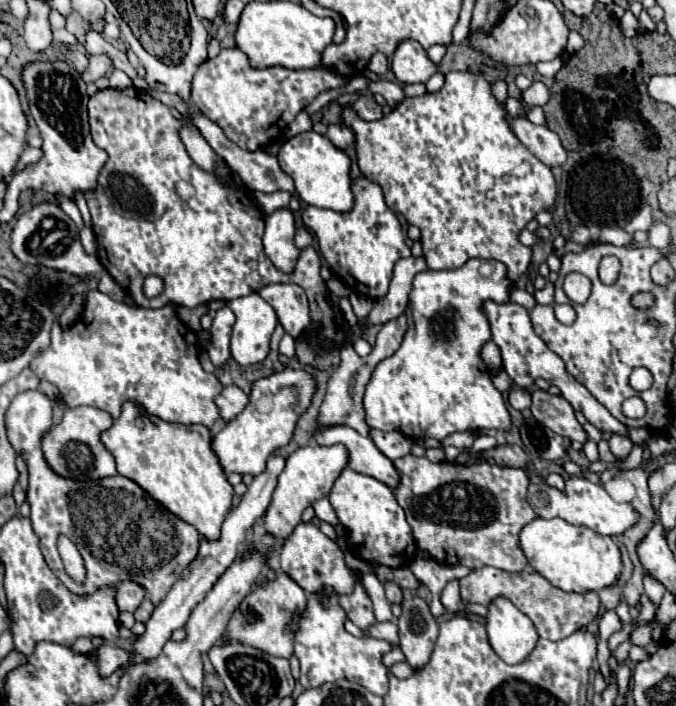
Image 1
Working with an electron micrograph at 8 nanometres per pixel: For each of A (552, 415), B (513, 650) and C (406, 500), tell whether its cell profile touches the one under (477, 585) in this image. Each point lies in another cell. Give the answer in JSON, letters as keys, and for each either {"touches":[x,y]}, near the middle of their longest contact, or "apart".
{"A":"apart","B":{"touches":[519,610]},"C":{"touches":[500,569]}}

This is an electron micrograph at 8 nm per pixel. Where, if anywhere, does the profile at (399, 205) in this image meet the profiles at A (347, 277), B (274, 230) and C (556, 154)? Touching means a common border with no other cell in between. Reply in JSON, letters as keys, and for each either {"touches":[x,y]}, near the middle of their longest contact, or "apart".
{"A":{"touches":[383,195]},"B":"apart","C":{"touches":[524,144]}}

